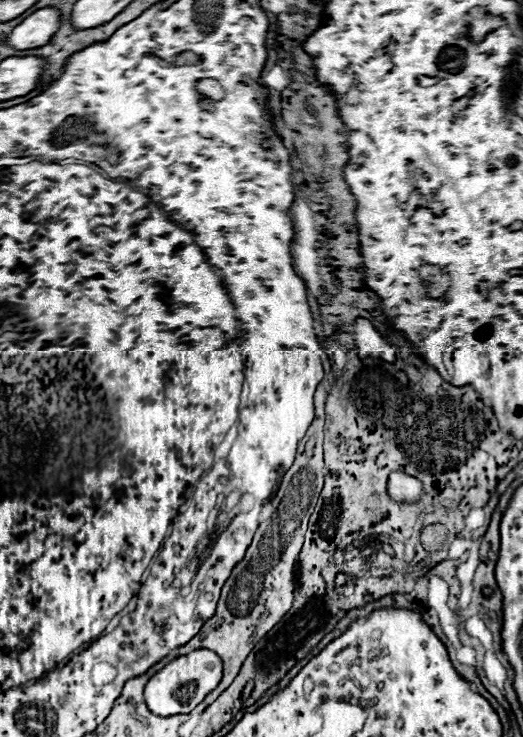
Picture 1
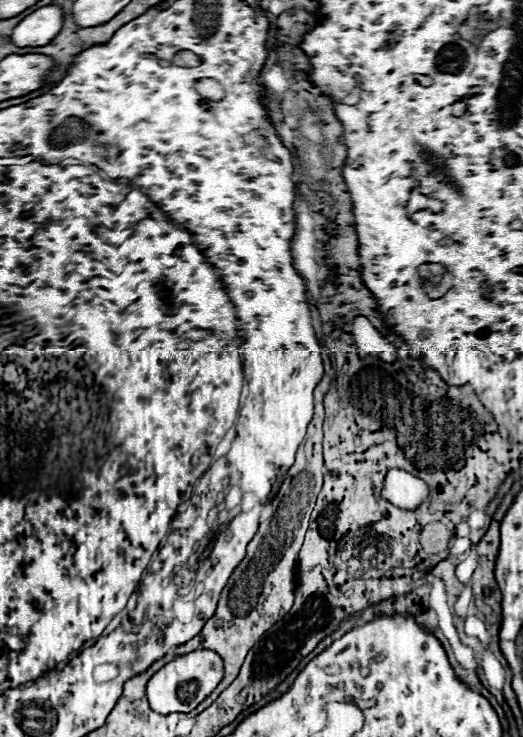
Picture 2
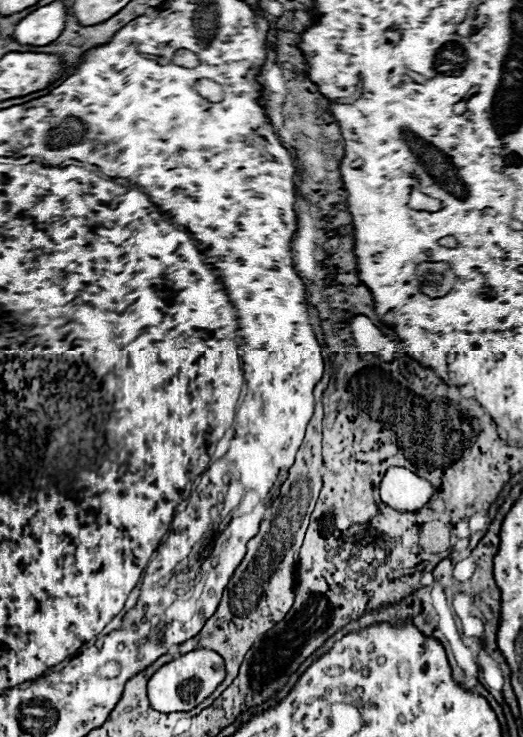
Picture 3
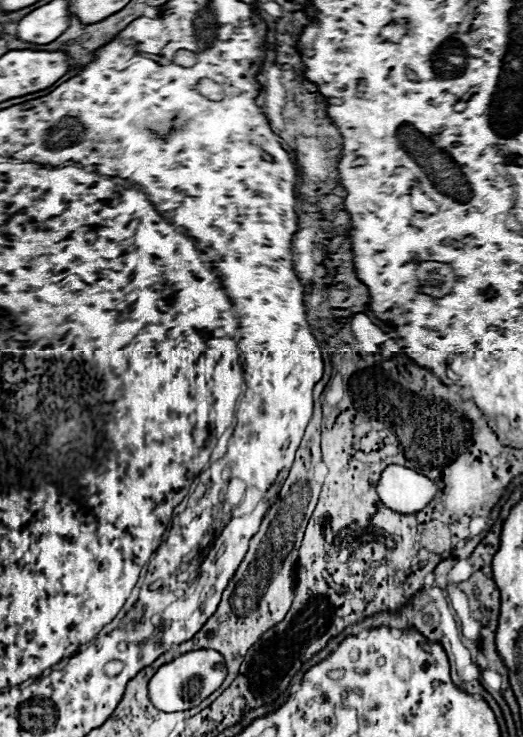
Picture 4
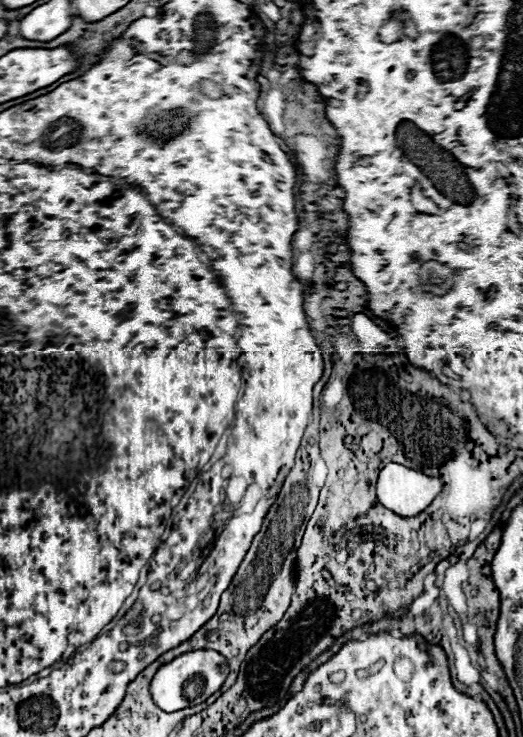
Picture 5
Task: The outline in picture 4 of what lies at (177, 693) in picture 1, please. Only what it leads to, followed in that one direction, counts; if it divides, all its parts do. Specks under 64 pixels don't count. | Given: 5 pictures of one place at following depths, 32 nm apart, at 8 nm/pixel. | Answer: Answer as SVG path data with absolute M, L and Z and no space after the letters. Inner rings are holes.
M216 650L186 652L178 658L174 658L172 662L158 668L158 672L152 676L152 680L148 684L150 700L162 712L180 712L180 710L194 708L220 688L226 674L228 674L226 662L224 662L222 654L218 654Z

